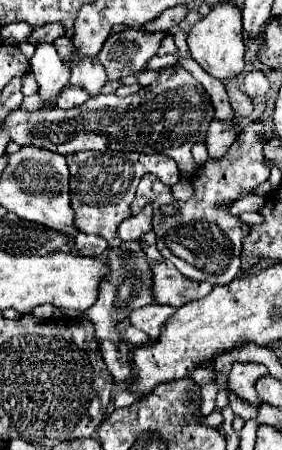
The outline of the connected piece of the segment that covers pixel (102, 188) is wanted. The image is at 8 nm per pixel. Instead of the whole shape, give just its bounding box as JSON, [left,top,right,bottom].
[66,151,180,247]

